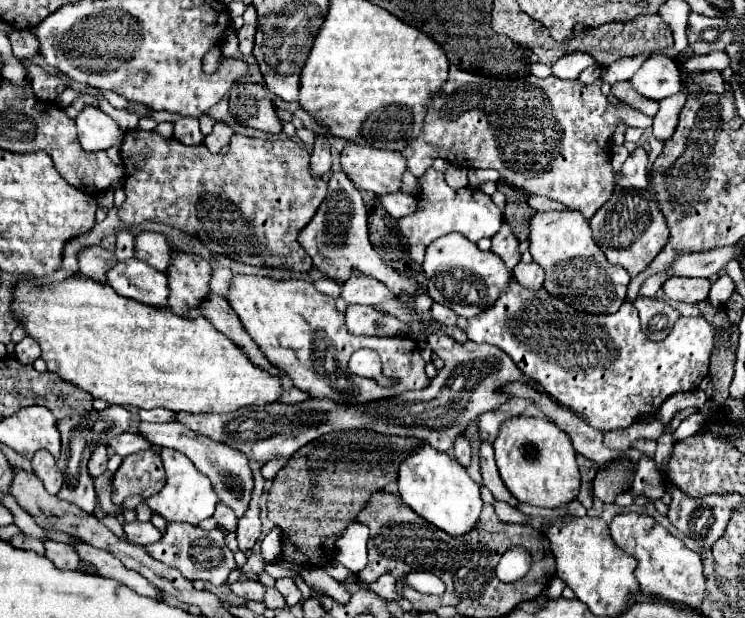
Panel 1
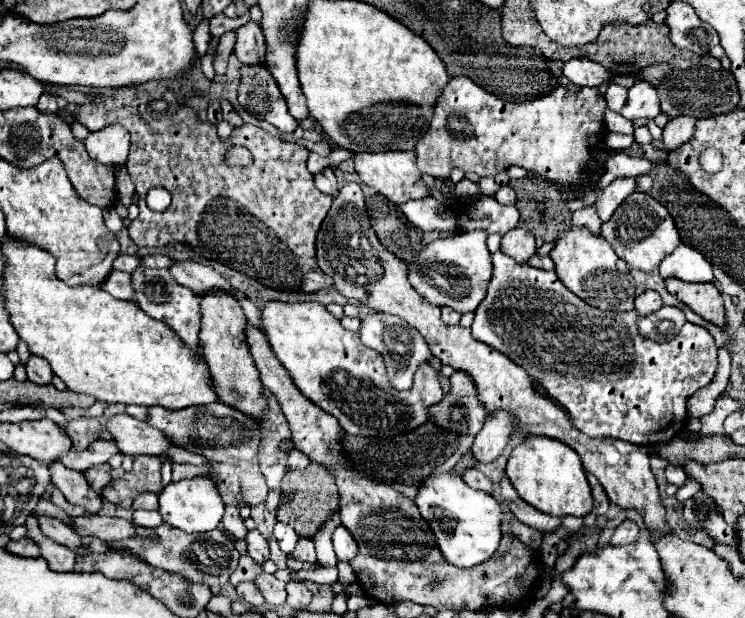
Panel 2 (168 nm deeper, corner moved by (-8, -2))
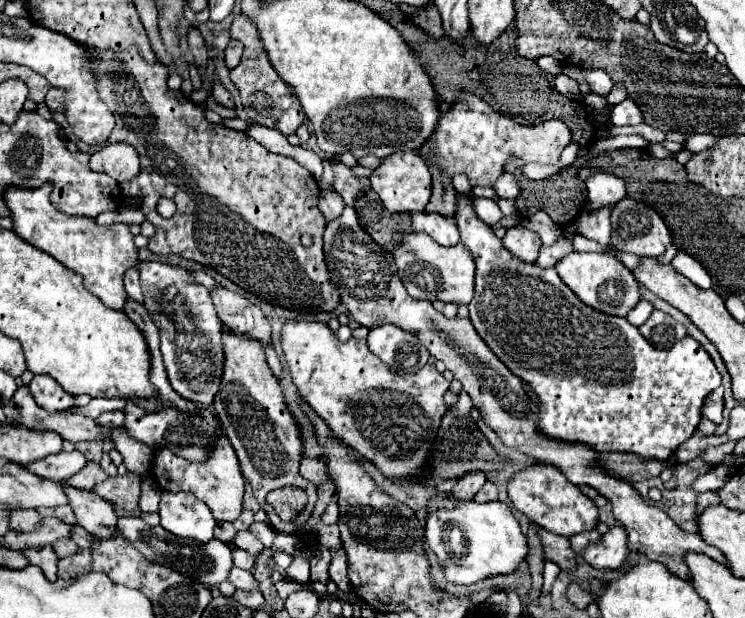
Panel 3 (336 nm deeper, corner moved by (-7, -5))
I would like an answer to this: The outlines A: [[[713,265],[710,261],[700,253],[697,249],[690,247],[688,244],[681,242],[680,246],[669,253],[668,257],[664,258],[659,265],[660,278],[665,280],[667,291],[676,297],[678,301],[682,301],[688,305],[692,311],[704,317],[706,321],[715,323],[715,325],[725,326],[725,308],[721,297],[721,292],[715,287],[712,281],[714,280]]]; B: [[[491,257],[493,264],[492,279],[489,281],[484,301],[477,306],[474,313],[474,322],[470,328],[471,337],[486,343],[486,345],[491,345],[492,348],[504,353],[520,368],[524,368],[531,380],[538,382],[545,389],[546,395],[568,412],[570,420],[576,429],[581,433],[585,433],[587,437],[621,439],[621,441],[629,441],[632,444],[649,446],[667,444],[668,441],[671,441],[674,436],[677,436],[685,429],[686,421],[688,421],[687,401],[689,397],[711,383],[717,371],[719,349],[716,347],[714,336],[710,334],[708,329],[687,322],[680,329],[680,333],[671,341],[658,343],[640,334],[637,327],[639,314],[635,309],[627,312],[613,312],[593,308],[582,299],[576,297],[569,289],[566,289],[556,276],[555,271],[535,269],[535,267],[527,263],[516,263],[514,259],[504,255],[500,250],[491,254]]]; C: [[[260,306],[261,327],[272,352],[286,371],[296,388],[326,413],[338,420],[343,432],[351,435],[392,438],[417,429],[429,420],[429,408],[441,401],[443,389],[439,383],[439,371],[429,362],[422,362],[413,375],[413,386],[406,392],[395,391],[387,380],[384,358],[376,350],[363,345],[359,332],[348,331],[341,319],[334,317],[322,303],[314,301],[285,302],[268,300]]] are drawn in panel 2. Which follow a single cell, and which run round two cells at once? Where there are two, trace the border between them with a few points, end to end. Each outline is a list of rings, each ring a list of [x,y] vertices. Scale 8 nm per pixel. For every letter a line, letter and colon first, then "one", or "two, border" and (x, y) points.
A: two, border (664, 279), (675, 277), (688, 282), (711, 282)
B: one
C: one

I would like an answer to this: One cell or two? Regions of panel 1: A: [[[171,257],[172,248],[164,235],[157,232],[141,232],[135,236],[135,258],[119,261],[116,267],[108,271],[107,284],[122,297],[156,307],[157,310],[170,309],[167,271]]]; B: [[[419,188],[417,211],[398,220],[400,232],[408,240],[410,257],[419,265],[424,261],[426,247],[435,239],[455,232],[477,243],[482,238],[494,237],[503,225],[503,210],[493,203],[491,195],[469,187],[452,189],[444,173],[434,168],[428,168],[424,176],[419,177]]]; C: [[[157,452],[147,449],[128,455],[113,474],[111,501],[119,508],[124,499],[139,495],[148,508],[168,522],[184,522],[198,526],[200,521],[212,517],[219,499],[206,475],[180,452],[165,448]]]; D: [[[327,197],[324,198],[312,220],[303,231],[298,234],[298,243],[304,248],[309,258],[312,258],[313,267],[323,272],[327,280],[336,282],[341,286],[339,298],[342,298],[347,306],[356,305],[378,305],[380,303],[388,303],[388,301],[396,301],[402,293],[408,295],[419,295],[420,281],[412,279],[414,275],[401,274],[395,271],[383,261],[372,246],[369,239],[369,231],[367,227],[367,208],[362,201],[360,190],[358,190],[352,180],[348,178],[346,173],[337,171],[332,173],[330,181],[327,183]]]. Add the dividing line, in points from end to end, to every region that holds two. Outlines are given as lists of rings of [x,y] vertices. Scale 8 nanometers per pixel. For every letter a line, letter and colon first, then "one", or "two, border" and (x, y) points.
A: two, border (135, 258), (140, 258), (150, 266), (166, 272)
B: one
C: two, border (161, 455), (164, 483), (157, 491), (144, 499)
D: two, border (340, 285), (353, 271), (356, 271), (381, 282), (396, 298)

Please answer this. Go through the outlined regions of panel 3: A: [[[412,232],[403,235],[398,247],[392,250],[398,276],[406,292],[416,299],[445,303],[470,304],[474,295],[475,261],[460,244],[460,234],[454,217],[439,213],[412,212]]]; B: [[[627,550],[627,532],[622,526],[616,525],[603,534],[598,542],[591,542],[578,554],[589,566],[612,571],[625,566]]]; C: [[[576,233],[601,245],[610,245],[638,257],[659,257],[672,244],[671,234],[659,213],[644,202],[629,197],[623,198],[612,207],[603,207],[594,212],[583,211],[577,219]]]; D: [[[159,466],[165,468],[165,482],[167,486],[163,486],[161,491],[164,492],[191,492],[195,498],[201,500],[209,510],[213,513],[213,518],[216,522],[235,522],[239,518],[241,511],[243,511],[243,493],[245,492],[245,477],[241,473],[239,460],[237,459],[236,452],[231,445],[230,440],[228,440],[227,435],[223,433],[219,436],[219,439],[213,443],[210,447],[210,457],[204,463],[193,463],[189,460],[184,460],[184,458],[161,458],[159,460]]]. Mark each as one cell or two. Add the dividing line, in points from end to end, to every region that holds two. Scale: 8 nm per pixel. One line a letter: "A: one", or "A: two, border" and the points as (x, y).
A: two, border (412, 232), (424, 231), (436, 243), (442, 246), (459, 243)
B: one
C: two, border (612, 207), (609, 215), (610, 244)
D: one

